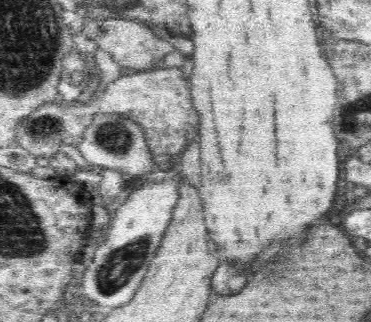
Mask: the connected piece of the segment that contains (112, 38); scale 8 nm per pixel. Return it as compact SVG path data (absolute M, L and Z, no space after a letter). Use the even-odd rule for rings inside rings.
M101 18L82 21L80 26L81 32L95 41L99 49L115 58L121 67L133 68L138 72L154 68L166 54L175 50L173 44L152 32L152 26L141 21L129 20L129 18Z

